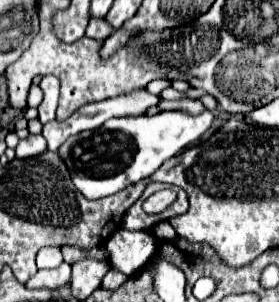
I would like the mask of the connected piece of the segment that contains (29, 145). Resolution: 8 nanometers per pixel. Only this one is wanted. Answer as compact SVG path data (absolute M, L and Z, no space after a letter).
M28 135L16 147L16 157L28 159L28 157L36 157L36 155L40 155L44 151L46 151L46 139L42 135Z

